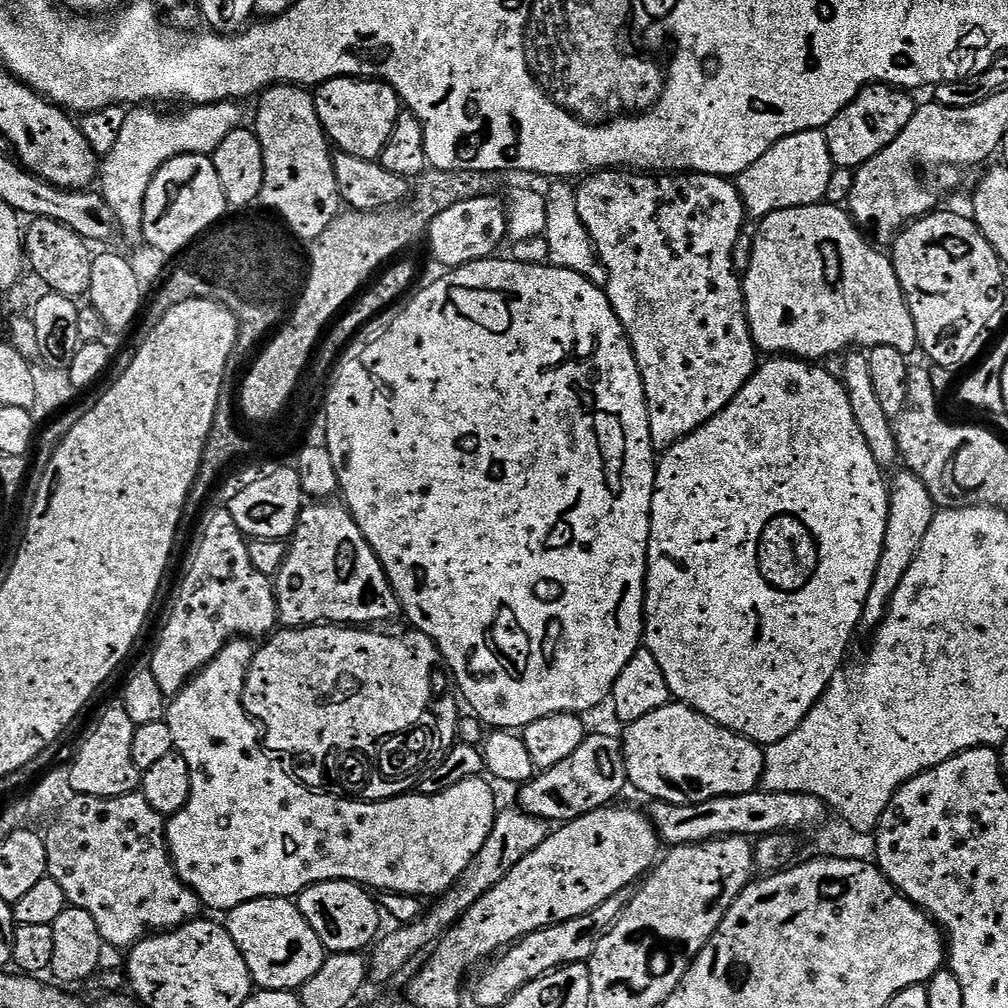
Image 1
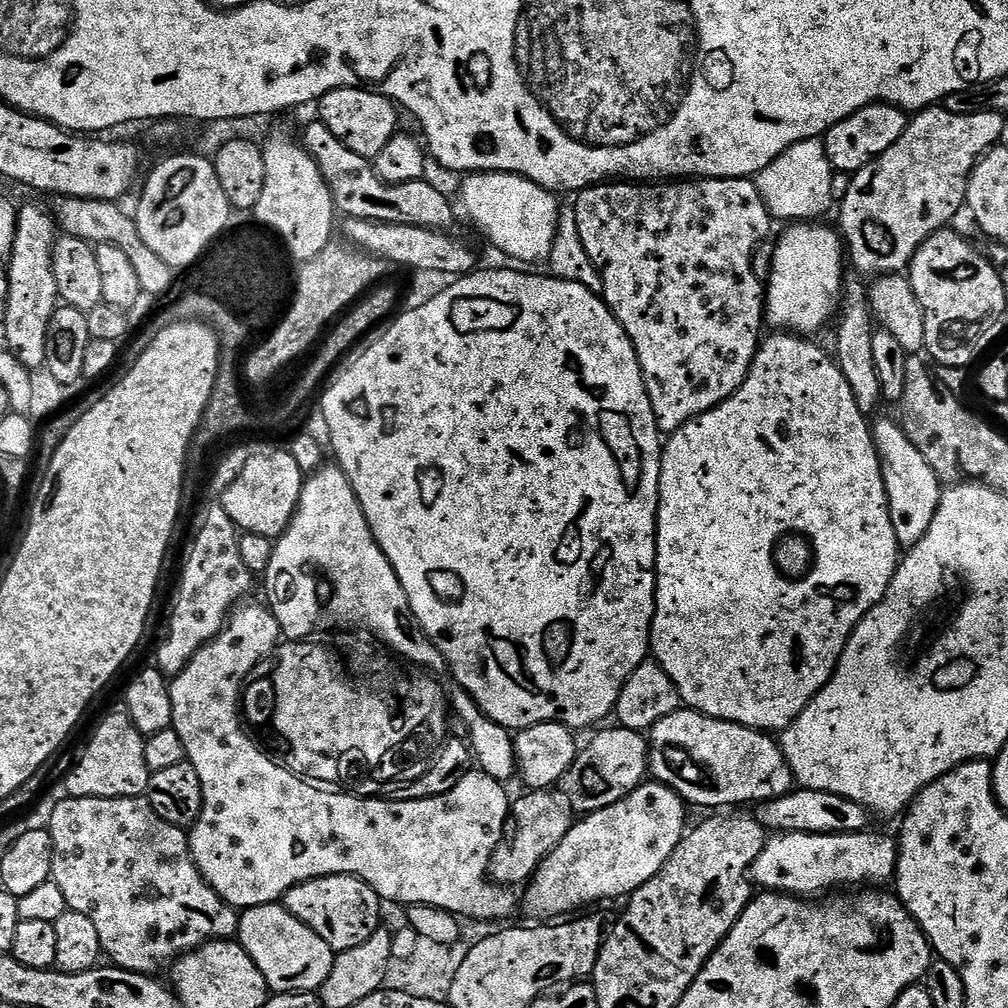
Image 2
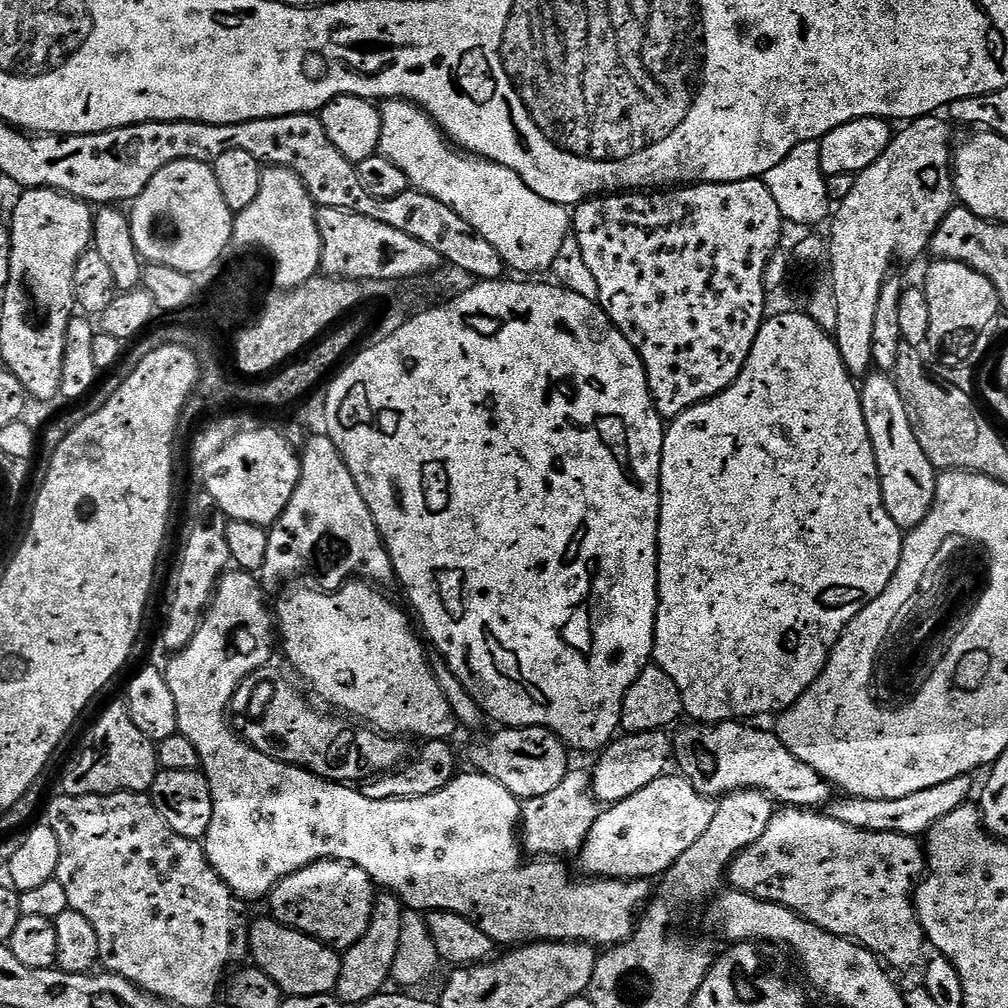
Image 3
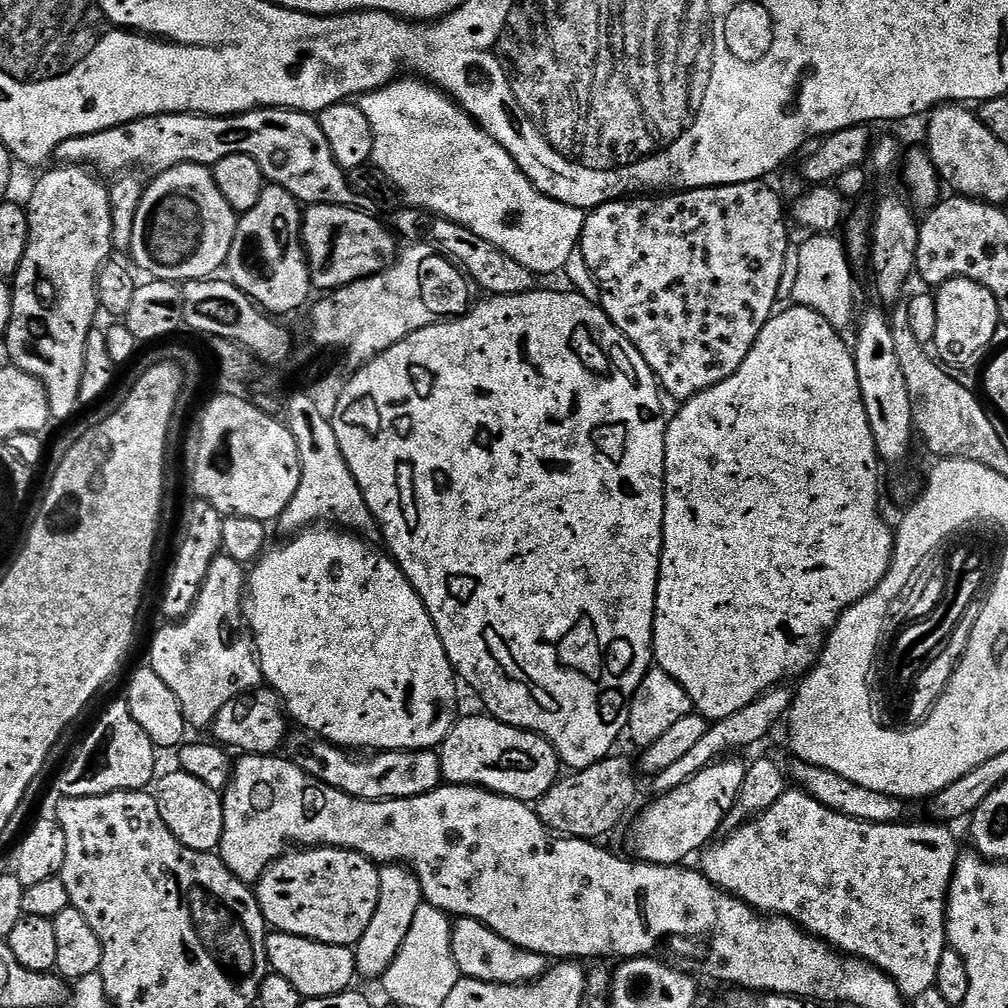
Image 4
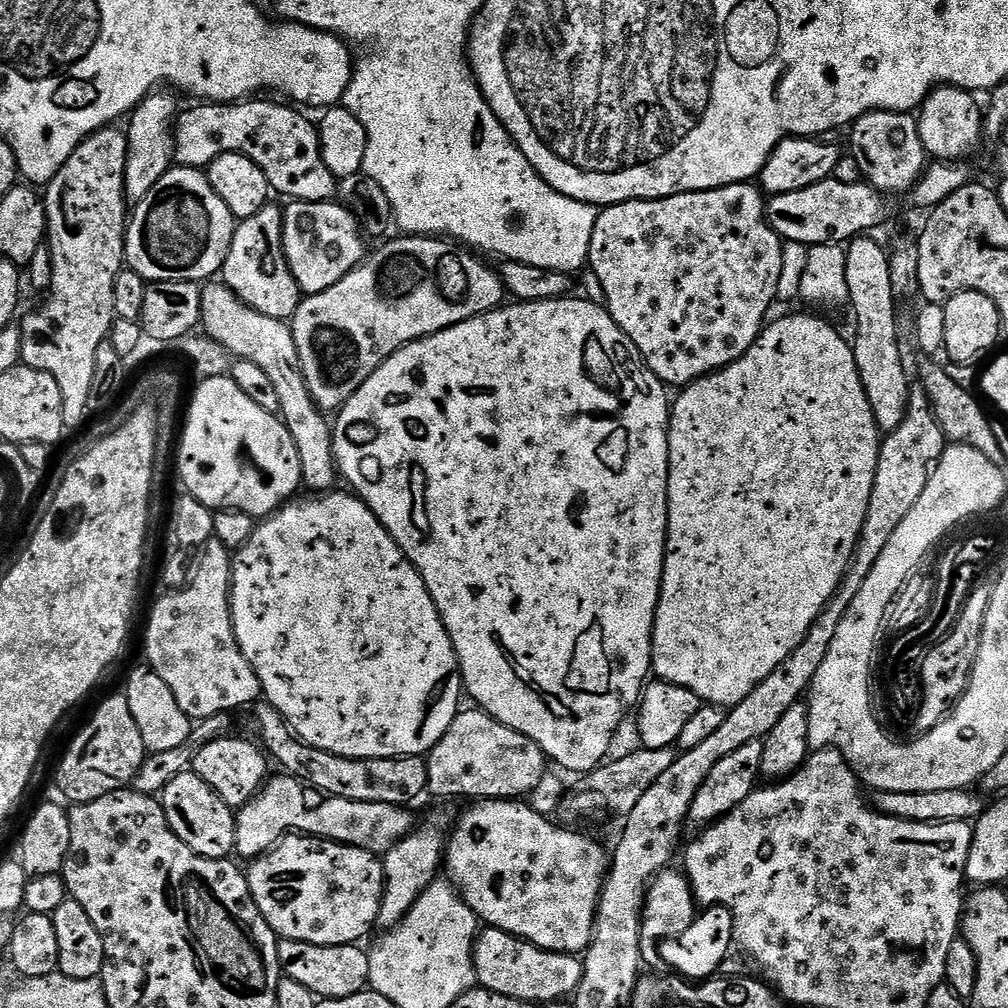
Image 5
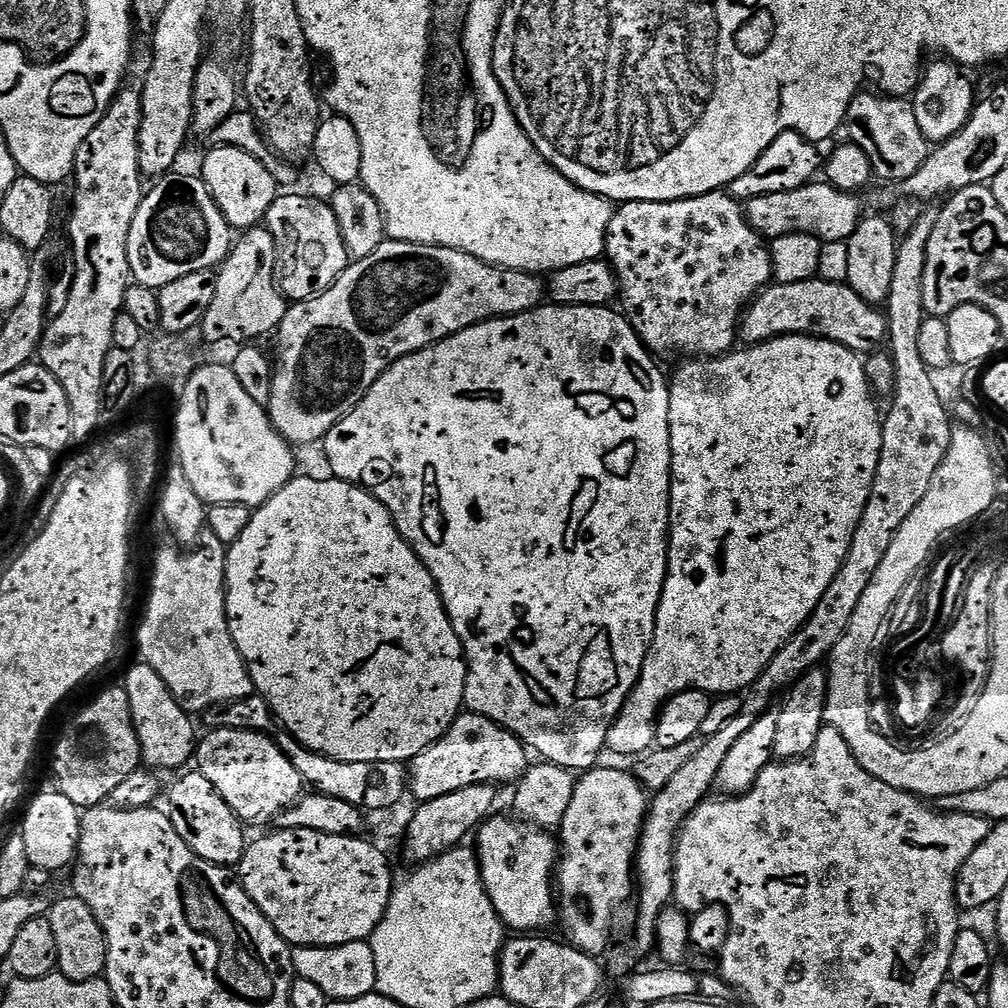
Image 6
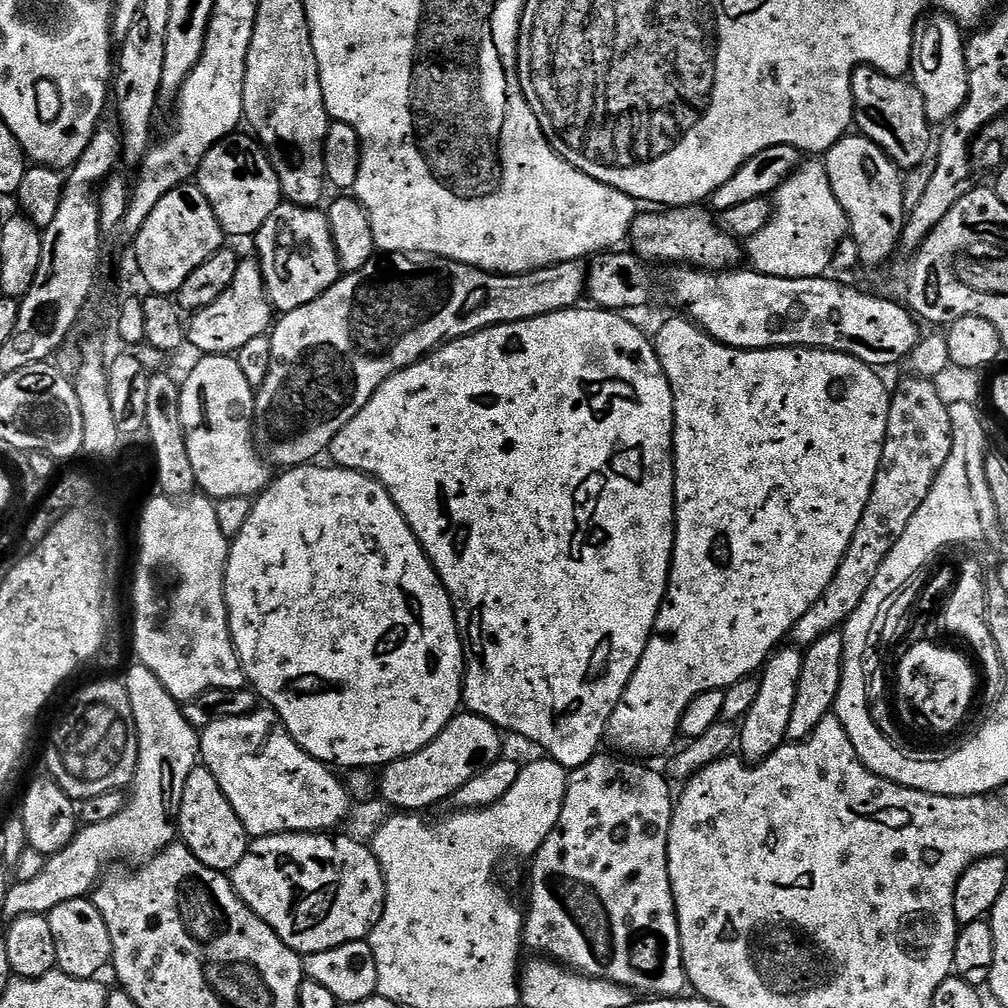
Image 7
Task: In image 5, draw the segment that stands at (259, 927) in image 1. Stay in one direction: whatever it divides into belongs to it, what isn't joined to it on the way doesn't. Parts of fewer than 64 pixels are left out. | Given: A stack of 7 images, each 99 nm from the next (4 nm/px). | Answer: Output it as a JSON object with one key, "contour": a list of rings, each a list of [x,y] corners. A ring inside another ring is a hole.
{"contour":[[[280,940],[278,958],[283,975],[294,978],[301,986],[306,986],[317,998],[350,998],[350,994],[358,994],[368,988],[368,953],[363,947],[355,944],[342,946],[314,946],[310,942],[297,940]]]}

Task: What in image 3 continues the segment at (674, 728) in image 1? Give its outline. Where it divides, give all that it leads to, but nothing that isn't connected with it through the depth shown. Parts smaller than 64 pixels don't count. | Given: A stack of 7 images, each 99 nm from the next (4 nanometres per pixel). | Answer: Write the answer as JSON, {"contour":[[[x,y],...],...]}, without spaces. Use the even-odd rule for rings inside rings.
{"contour":[[[692,722],[689,728],[675,733],[672,755],[675,766],[680,767],[677,768],[679,775],[686,777],[698,794],[713,798],[743,788],[757,788],[759,792],[768,793],[777,805],[809,810],[827,806],[834,799],[833,785],[822,778],[818,770],[806,766],[802,758],[794,758],[775,731],[763,732],[748,724],[751,723],[725,722],[709,726]]]}

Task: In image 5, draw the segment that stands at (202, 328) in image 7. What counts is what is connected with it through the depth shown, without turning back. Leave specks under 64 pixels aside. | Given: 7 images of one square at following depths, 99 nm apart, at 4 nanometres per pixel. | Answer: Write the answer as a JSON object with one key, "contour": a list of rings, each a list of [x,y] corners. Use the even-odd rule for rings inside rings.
{"contour":[[[265,206],[258,210],[258,214],[237,223],[236,233],[232,236],[232,245],[222,269],[222,280],[246,306],[269,315],[270,318],[288,322],[298,310],[302,293],[290,274],[282,246],[284,213],[279,207],[272,207]]]}

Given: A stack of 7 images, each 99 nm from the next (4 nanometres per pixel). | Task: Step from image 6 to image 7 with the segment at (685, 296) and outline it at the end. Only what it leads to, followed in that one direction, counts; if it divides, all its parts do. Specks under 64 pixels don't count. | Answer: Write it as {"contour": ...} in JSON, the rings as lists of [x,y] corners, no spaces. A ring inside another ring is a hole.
{"contour":[[[685,206],[671,210],[648,210],[632,223],[630,244],[645,262],[672,260],[676,266],[695,266],[701,270],[728,270],[742,260],[742,248],[720,229],[713,213],[704,206]],[[708,212],[709,213],[708,213]],[[712,215],[712,216],[711,216]],[[636,247],[636,248],[635,248]]]}

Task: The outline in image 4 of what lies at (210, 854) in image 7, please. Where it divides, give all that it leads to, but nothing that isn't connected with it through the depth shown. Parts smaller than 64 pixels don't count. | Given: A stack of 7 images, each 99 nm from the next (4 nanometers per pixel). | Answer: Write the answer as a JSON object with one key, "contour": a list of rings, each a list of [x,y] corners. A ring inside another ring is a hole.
{"contour":[[[173,770],[163,776],[164,773],[155,781],[154,795],[162,814],[162,822],[170,826],[170,834],[174,834],[174,838],[178,838],[182,846],[190,846],[190,850],[216,852],[222,842],[223,795],[206,786],[206,782],[194,778],[194,774]]]}

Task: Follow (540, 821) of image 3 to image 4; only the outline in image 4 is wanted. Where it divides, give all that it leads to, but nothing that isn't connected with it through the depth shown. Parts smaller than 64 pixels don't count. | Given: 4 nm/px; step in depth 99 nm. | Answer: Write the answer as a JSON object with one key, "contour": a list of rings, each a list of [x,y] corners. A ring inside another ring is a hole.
{"contour":[[[613,754],[594,766],[567,774],[561,775],[556,785],[541,800],[535,801],[536,815],[553,833],[579,840],[599,841],[599,836],[619,826],[620,819],[636,800],[636,776],[632,773],[632,764],[619,754]]]}

